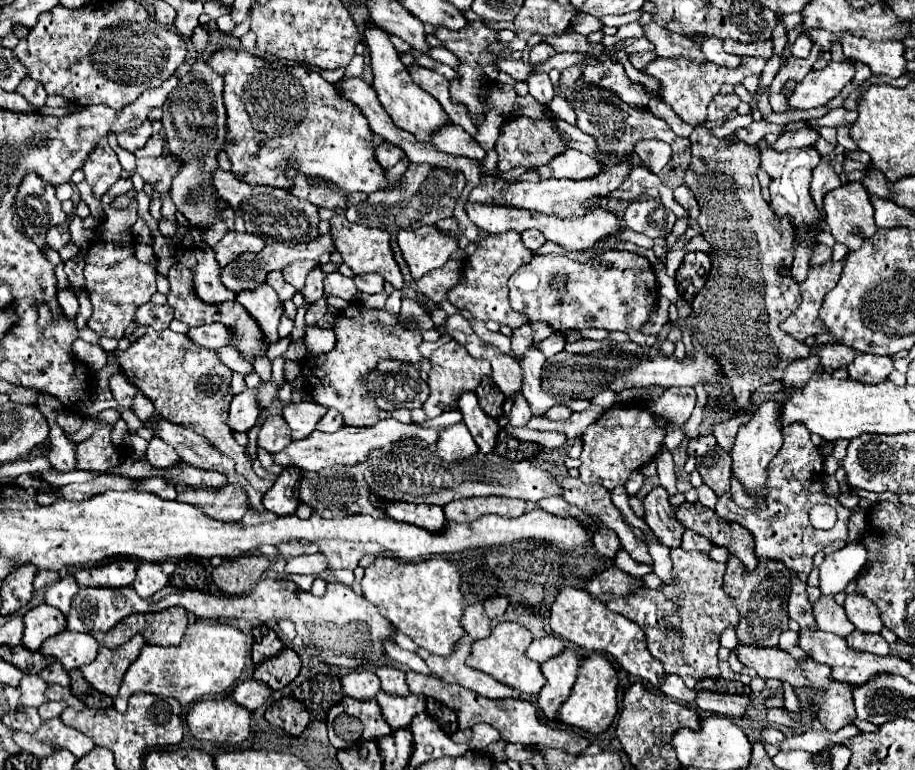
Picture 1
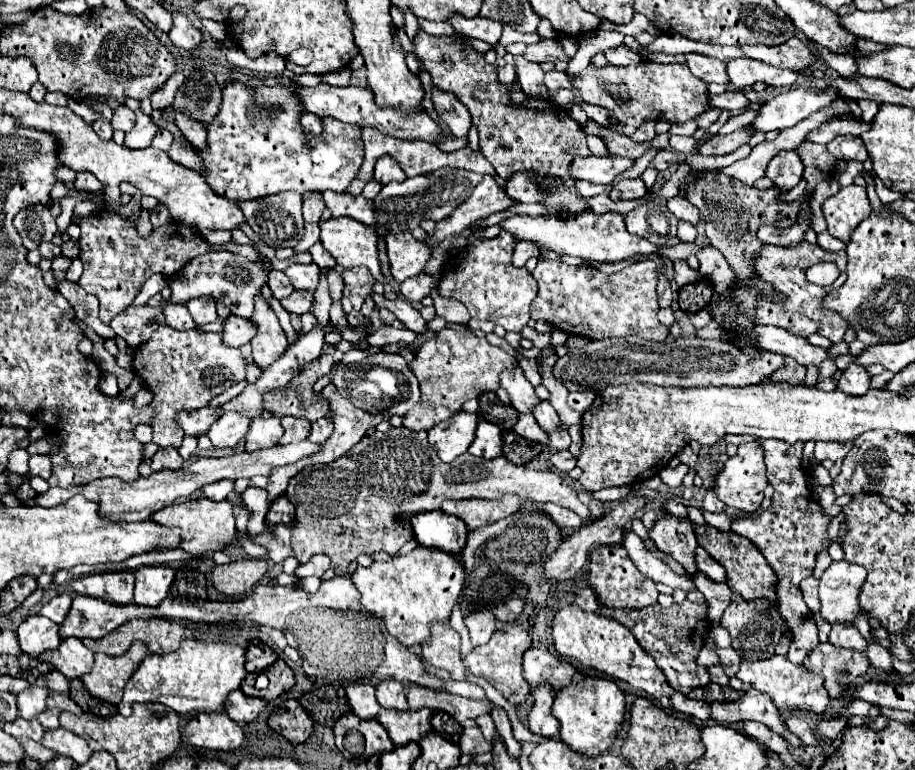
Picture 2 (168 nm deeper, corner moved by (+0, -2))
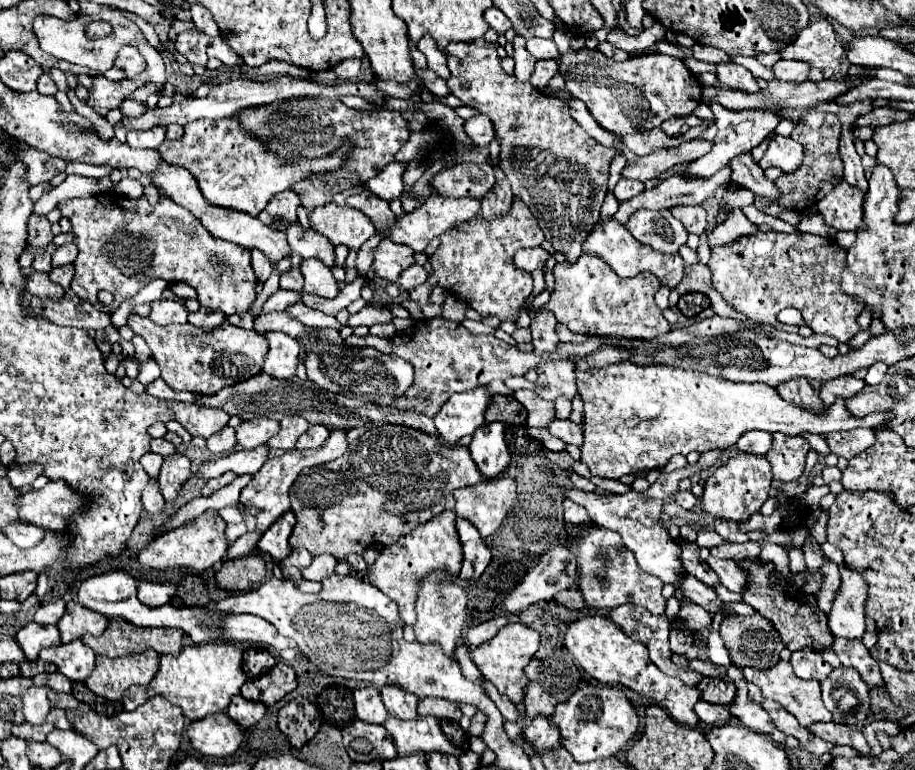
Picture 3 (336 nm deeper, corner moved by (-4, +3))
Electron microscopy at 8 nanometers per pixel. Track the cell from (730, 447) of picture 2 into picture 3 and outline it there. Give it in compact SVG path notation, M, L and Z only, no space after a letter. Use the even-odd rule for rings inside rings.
M748 431L744 433L738 443L736 449L742 453L754 453L754 455L764 455L768 453L772 445L772 433L764 433L764 431Z

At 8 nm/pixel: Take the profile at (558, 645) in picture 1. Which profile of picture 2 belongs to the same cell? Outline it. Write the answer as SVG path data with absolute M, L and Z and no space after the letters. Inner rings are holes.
M528 648L524 652L524 676L532 682L532 688L542 682L552 682L552 686L560 690L570 684L574 672L576 668L568 660L546 648Z

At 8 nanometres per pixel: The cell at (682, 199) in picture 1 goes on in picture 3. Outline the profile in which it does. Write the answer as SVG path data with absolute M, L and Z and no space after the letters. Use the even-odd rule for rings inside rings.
M692 205L692 207L672 207L670 213L684 225L684 229L688 233L696 233L702 235L706 231L706 211L700 205Z

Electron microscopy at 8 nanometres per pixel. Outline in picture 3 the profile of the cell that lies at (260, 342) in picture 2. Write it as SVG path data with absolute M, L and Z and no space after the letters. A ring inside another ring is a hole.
M266 333L266 339L270 343L270 351L266 355L264 373L274 379L292 379L296 375L300 355L298 341L284 333Z

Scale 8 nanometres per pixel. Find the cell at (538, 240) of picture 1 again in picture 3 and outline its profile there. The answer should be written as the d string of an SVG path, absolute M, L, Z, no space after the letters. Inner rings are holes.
M530 247L530 249L520 249L520 251L514 255L514 263L516 263L520 269L532 273L532 271L536 271L536 269L542 269L544 263L548 261L548 257L550 257L550 253L544 251L542 247Z

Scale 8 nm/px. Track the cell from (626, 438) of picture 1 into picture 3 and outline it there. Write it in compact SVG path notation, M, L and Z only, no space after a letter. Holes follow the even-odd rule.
M620 361L608 367L598 369L576 369L576 387L578 395L584 403L584 445L582 445L582 461L588 465L592 475L606 479L620 479L628 473L640 473L650 469L664 467L672 455L688 455L690 451L704 453L708 449L728 449L734 447L736 441L752 429L768 431L768 433L784 433L784 435L800 435L804 431L828 435L832 431L856 429L856 427L872 427L884 425L892 419L890 413L872 413L864 419L852 417L844 409L844 399L836 399L834 405L824 407L822 413L806 411L798 405L786 403L774 387L760 383L734 383L724 377L712 377L700 371L688 371L682 367L670 365L636 365L632 361Z

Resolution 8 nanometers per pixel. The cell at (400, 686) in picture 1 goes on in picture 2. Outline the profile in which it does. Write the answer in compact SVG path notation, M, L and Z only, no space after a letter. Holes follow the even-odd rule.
M390 678L388 682L378 682L376 698L382 708L396 708L396 710L408 710L406 704L406 688Z

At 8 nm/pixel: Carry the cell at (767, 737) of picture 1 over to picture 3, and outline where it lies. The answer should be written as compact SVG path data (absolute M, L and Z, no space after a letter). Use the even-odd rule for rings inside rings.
M734 683L736 685L736 697L730 705L730 713L748 729L756 733L770 735L776 727L770 719L770 715L764 711L764 707L748 697L748 685L746 683Z

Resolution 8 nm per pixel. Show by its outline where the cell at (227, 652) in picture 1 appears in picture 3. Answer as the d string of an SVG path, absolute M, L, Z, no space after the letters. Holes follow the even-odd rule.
M206 643L206 645L186 645L178 657L162 655L160 669L156 677L146 687L132 685L124 697L124 709L132 711L146 703L146 699L154 695L164 695L170 703L178 705L186 719L198 721L206 715L226 711L230 699L240 695L240 687L244 685L246 675L242 671L242 651L232 643Z

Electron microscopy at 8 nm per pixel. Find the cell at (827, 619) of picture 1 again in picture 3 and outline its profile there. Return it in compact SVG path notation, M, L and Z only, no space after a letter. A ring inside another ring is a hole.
M838 637L838 639L834 639L832 649L844 667L852 667L860 673L860 677L864 677L864 681L870 689L884 685L882 677L880 677L880 667L870 657L870 653L862 641L848 641L848 639Z

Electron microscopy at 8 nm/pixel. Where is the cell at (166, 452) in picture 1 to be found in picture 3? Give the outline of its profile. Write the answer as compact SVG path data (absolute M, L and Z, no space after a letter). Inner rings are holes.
M182 453L166 457L162 463L162 471L158 477L164 501L174 501L182 489L182 485L190 479L190 459Z

